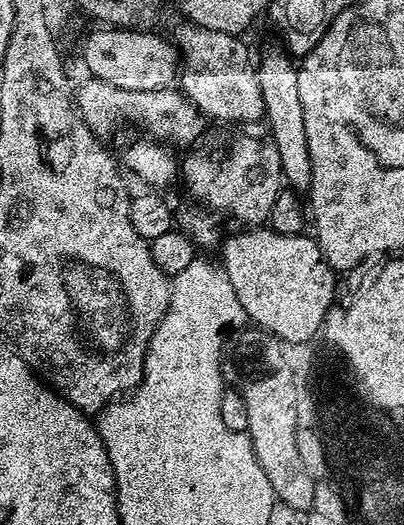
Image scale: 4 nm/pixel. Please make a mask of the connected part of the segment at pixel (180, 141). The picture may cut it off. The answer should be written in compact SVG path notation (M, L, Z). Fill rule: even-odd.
M87 79L83 86L74 90L75 107L83 122L91 132L100 139L114 131L118 125L128 121L139 129L144 129L150 140L160 142L168 147L187 145L191 147L203 133L205 118L178 88L168 87L153 91L125 91L121 87L113 87L113 83L105 83L94 79Z

